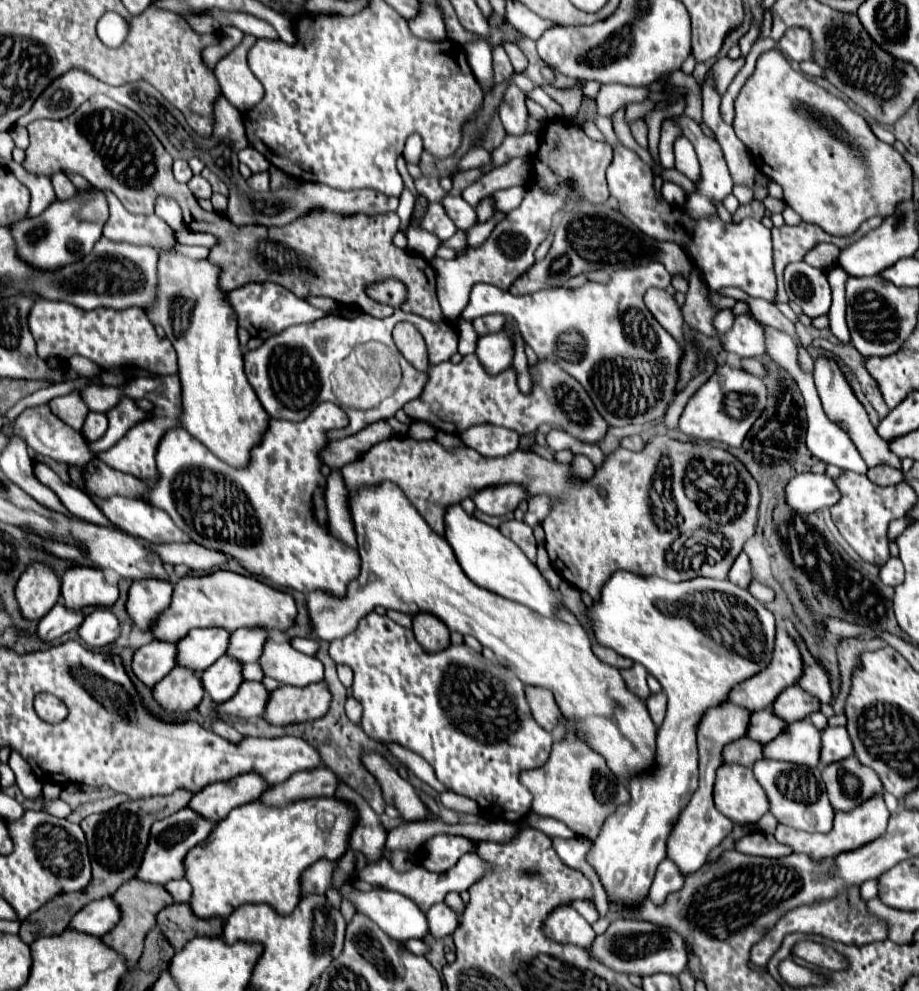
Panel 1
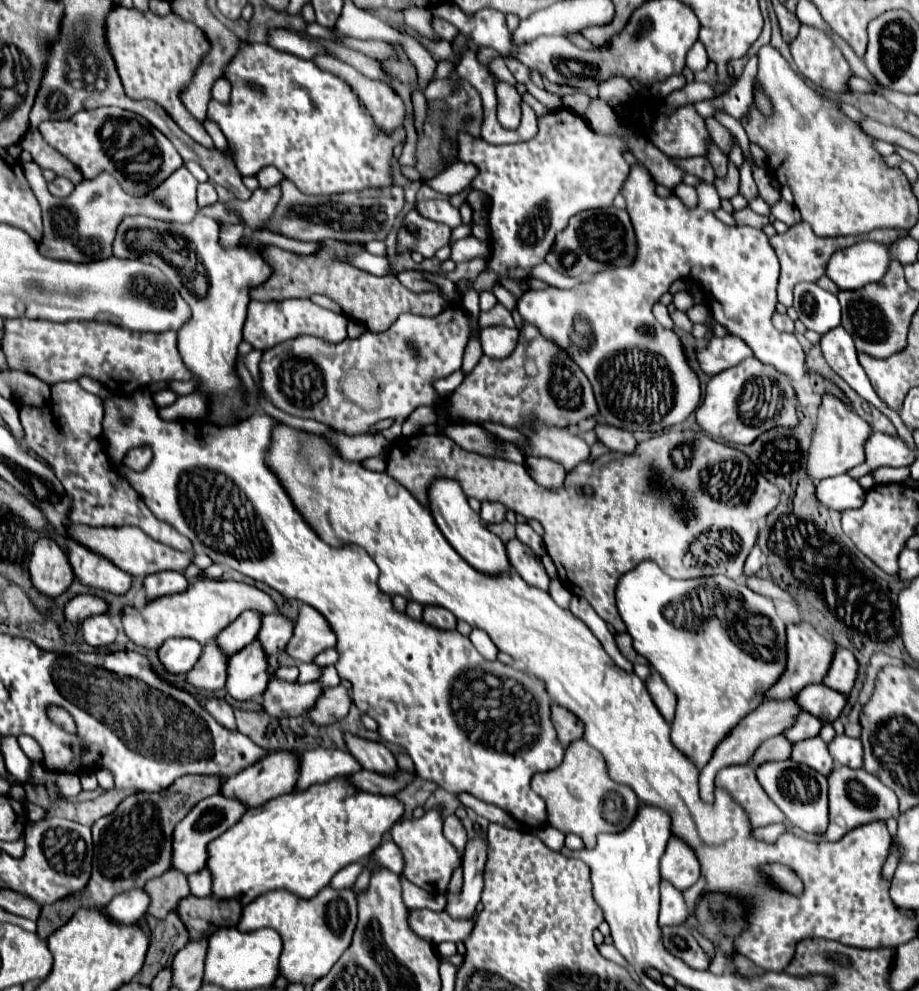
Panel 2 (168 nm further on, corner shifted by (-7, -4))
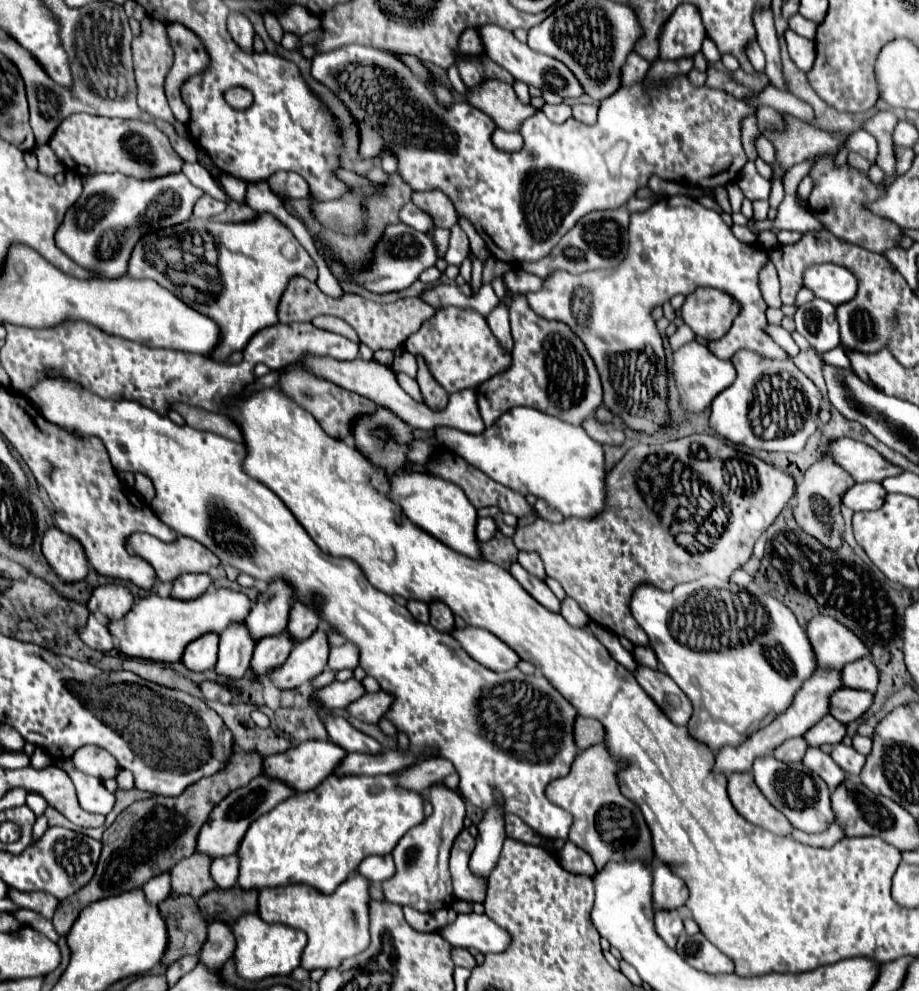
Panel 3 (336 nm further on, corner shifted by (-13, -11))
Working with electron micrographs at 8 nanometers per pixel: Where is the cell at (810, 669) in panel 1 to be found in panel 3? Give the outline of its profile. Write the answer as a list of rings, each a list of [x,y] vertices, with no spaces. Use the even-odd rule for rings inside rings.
[[[869,658],[855,660],[855,662],[851,662],[843,668],[841,682],[843,682],[843,688],[875,692],[875,688],[877,688],[877,668],[871,664]]]

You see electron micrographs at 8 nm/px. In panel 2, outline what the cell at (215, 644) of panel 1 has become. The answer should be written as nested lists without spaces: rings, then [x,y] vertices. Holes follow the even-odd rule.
[[[245,611],[241,613],[241,617],[237,617],[229,627],[225,627],[219,637],[215,639],[215,643],[223,649],[223,653],[237,653],[239,649],[243,649],[245,645],[253,643],[257,639],[259,627],[261,627],[261,617],[253,611]]]

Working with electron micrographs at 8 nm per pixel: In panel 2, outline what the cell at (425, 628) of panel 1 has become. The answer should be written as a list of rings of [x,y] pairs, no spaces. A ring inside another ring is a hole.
[[[429,605],[425,607],[423,611],[423,621],[437,627],[437,629],[455,629],[455,623],[457,619],[453,617],[453,613],[449,613],[447,609],[441,609],[441,607],[435,607],[435,605]]]

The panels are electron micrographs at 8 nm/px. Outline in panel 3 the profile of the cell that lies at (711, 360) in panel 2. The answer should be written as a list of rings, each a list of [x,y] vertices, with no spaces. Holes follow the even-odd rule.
[[[689,342],[689,344],[681,346],[675,352],[675,358],[673,358],[673,374],[675,374],[675,380],[677,380],[677,388],[679,388],[679,394],[681,394],[683,408],[693,410],[693,412],[701,412],[705,406],[711,404],[711,400],[721,390],[725,390],[733,382],[735,366],[733,366],[731,360],[717,358],[705,344]]]

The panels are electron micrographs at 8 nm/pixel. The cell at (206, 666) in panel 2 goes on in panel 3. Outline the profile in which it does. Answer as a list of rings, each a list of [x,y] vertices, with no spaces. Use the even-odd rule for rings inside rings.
[[[235,624],[235,628],[227,628],[219,636],[219,652],[215,672],[223,680],[239,680],[249,670],[249,660],[255,648],[245,624]]]

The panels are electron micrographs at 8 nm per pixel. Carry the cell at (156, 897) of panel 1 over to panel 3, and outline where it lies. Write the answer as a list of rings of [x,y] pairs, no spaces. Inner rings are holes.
[[[189,856],[171,868],[171,894],[189,894],[195,900],[205,892],[215,888],[215,882],[209,876],[211,860],[207,856]]]

